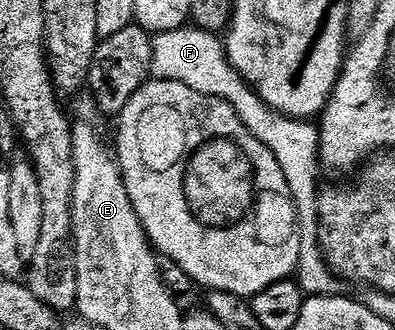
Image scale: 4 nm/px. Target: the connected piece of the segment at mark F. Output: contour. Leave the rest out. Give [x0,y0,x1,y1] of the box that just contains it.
[151,27,337,296]

